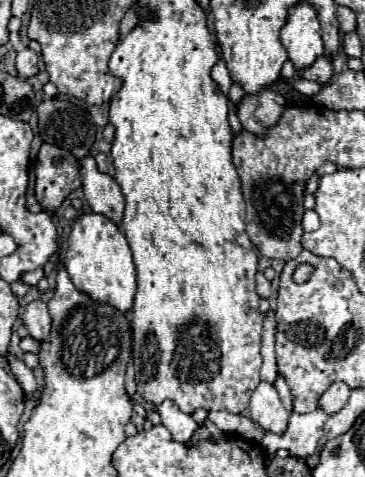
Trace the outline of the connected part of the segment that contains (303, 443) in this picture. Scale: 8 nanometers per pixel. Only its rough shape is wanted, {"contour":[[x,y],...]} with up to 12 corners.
{"contour":[[322,409],[292,413],[284,435],[264,433],[268,453],[288,449],[304,459],[318,449]]}

